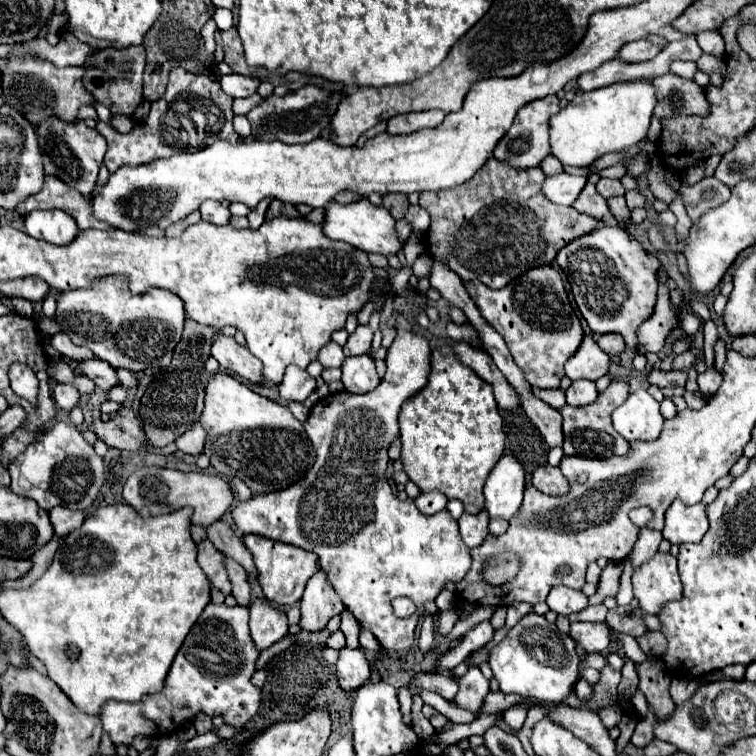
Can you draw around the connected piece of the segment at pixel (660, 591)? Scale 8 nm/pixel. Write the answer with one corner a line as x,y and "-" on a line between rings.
656,553
632,575
634,597
644,613
658,615
664,603
682,597
682,583
676,569
676,559
670,553

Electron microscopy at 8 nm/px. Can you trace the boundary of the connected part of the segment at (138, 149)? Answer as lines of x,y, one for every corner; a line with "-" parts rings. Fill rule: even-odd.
182,67
172,69
168,89
162,99
152,103
150,115
142,127
132,129
122,135
114,127
98,121
98,131
108,141
108,151
104,157
104,165
110,173
120,169
122,165
142,165
154,159
170,157
174,153
186,153
188,143
194,149
204,149
218,139
226,139
230,143
238,143
240,137
232,129
232,97
222,93
218,81
208,75
192,75
-
186,103
194,103
192,107

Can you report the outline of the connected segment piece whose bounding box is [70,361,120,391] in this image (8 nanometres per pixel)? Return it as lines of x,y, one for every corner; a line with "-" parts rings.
82,361
82,363
70,363
72,369
82,369
86,377
90,377
100,391
110,391
112,387
120,385
118,373
106,365
106,361

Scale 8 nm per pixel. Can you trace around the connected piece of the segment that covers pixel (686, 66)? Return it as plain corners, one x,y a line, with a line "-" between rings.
672,61
670,71
684,77
684,79
692,79
692,75
696,71
696,63
694,61

